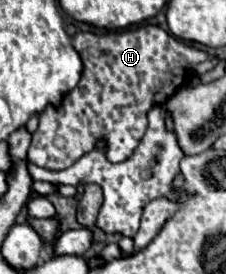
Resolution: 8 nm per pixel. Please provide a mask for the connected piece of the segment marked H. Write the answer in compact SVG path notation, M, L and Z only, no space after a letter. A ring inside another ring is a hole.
M141 24L132 29L120 31L106 31L92 33L80 31L73 37L73 47L77 49L81 61L83 61L83 73L81 81L75 89L63 95L59 107L49 105L41 117L39 127L33 133L27 161L35 163L45 169L67 169L71 163L79 161L85 153L93 151L97 143L105 141L105 157L111 163L119 163L135 151L139 145L145 129L147 129L147 111L155 107L155 103L165 103L179 87L183 87L189 79L189 67L195 63L201 63L207 59L205 51L187 47L183 41L175 39L160 26Z

